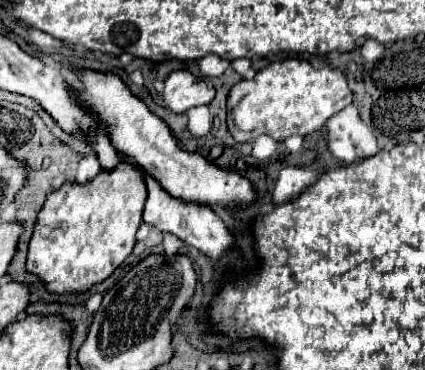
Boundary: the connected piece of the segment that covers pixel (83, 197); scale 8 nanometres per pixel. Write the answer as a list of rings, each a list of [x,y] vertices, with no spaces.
[[[118,163],[114,169],[100,171],[88,183],[66,181],[58,191],[52,191],[38,215],[34,235],[28,247],[28,271],[46,281],[50,291],[56,293],[82,293],[94,283],[104,281],[112,271],[132,253],[136,243],[136,231],[142,223],[142,209],[146,201],[144,173],[136,163]]]

